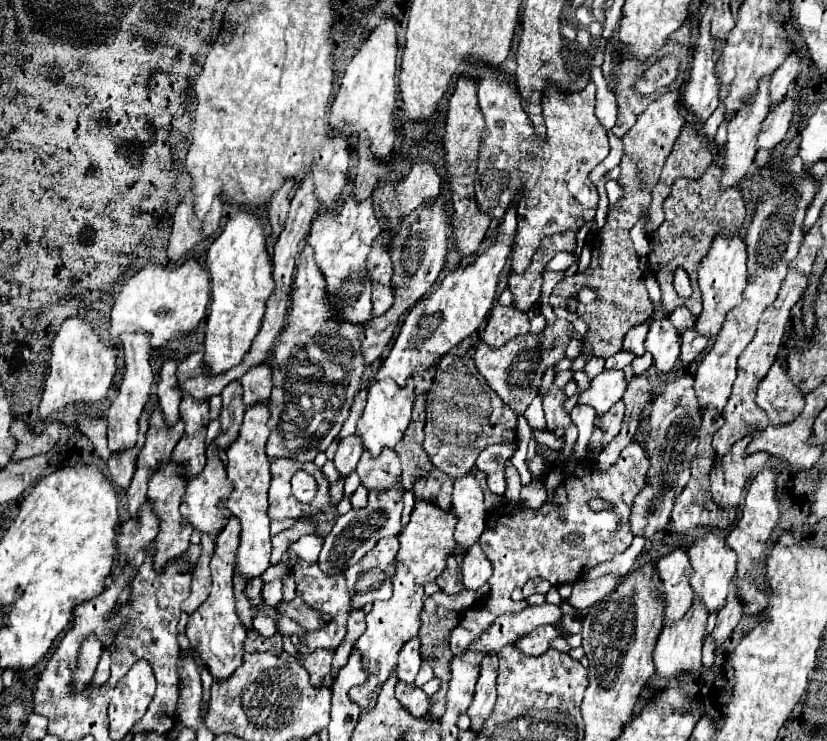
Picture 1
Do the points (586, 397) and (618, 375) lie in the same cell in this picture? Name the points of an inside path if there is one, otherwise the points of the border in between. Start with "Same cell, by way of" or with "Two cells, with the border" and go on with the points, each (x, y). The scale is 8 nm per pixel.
Same cell, by way of (601, 387)

